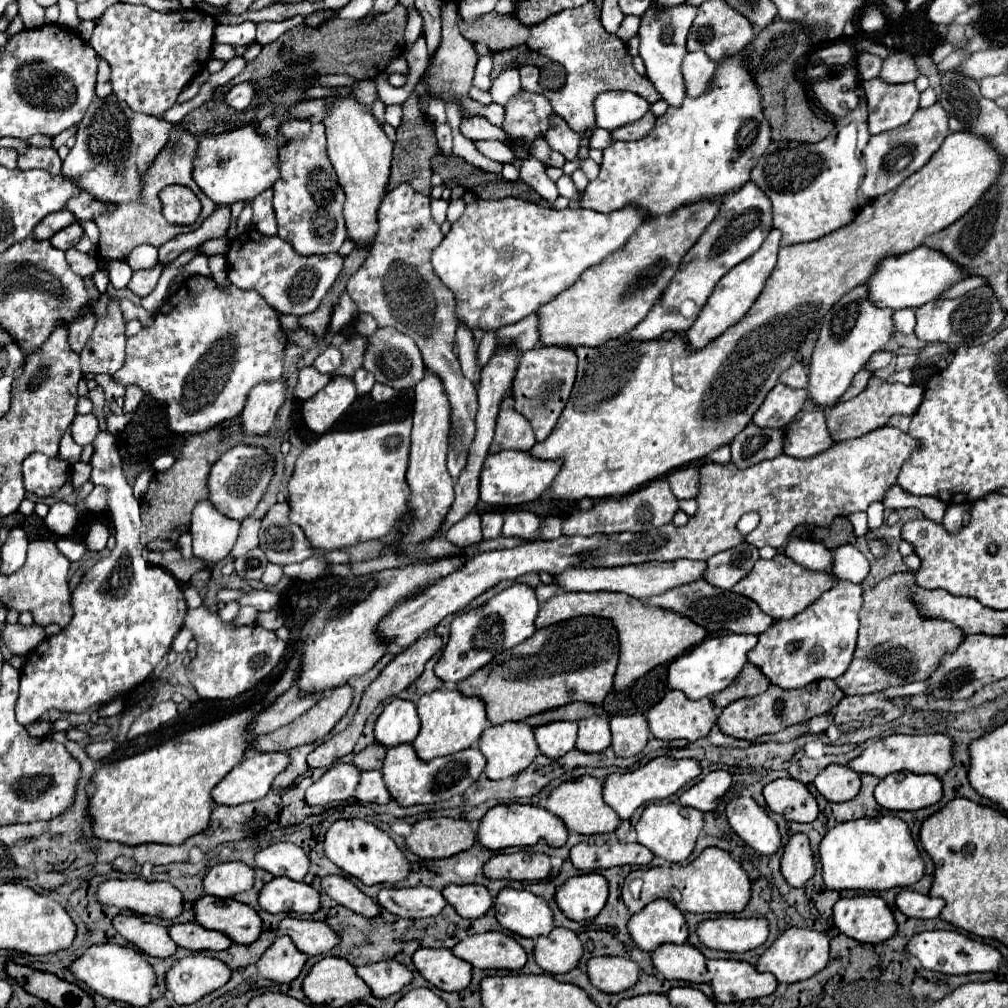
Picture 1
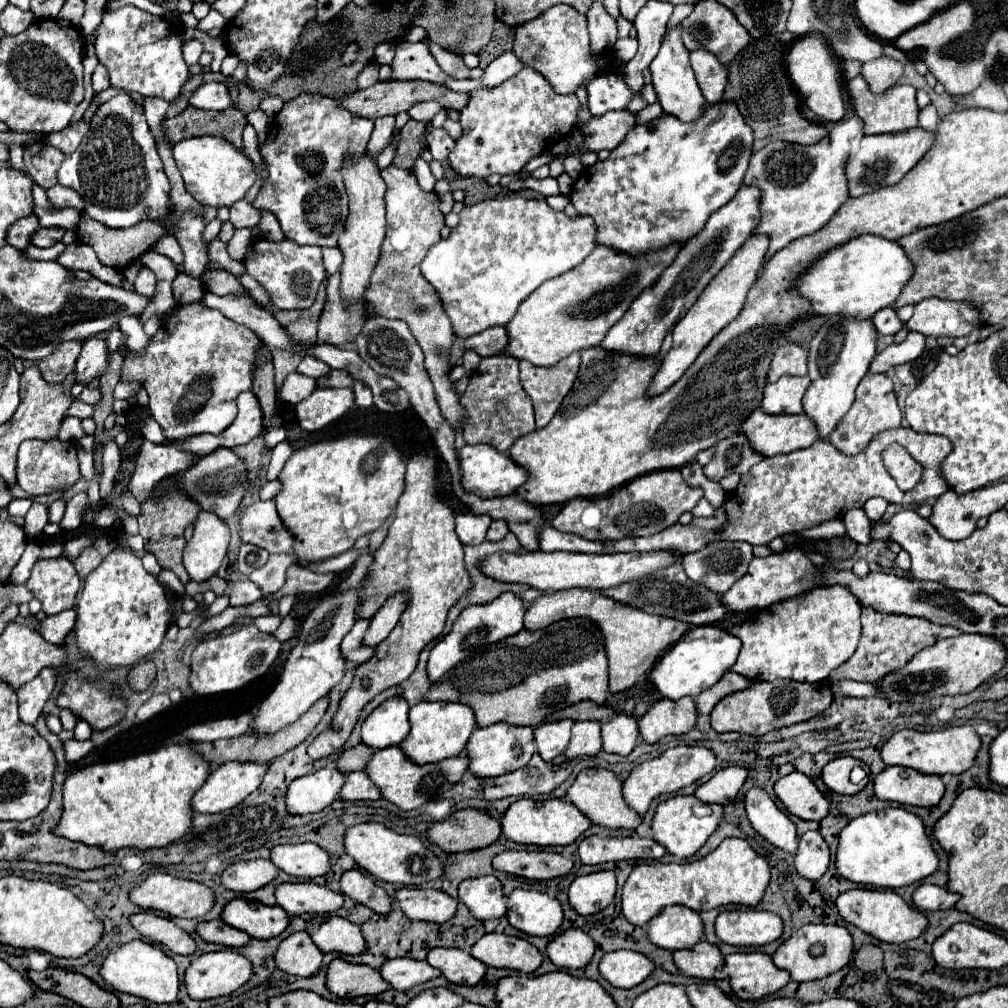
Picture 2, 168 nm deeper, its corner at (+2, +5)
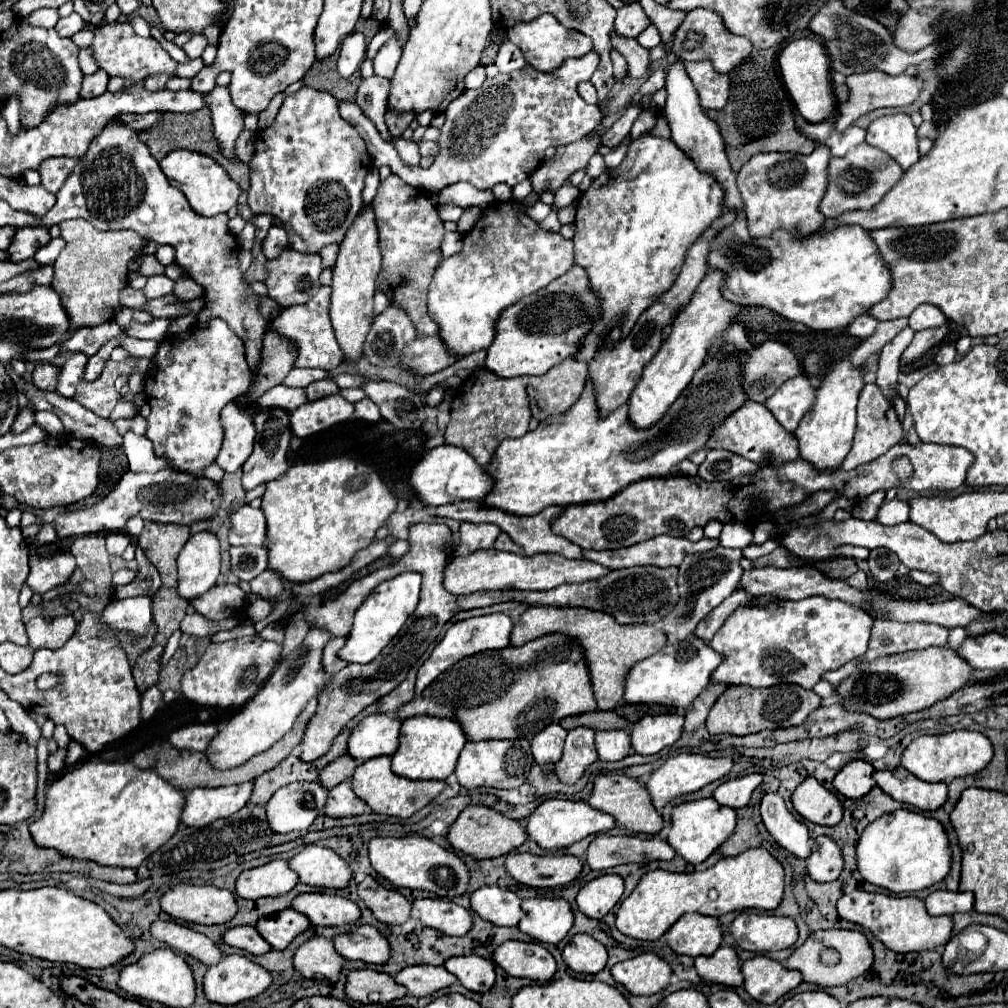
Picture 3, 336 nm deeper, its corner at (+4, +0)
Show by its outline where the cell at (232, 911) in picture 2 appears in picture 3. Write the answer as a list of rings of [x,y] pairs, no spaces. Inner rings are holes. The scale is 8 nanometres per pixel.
[[[289,908],[283,910],[271,918],[261,918],[257,922],[257,930],[265,936],[265,940],[275,950],[285,950],[295,936],[303,934],[311,928],[311,922],[305,918],[305,914]]]

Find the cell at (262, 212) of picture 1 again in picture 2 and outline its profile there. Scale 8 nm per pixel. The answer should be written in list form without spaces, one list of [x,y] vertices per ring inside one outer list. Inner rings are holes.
[[[261,211],[261,221],[259,221],[257,227],[261,229],[263,237],[269,239],[269,241],[283,241],[285,239],[285,235],[279,227],[279,221],[271,211]]]

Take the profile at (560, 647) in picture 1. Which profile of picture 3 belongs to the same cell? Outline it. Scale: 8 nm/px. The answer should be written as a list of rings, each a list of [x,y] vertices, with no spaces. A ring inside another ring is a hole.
[[[549,634],[537,640],[527,642],[519,648],[503,648],[503,650],[487,650],[483,654],[475,654],[463,658],[449,670],[445,670],[421,696],[415,696],[413,702],[407,702],[397,710],[399,720],[407,720],[413,716],[435,716],[449,718],[461,724],[467,740],[497,740],[517,738],[517,734],[537,734],[551,722],[559,722],[567,716],[585,714],[597,710],[597,702],[593,698],[591,680],[587,672],[587,664],[583,658],[581,646],[567,638],[565,634]]]

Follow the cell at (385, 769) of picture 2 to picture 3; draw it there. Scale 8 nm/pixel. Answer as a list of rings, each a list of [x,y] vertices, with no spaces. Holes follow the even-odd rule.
[[[377,756],[367,762],[361,762],[355,768],[349,782],[351,782],[353,792],[371,808],[371,812],[383,814],[383,816],[397,816],[397,818],[409,818],[411,814],[415,814],[417,810],[427,806],[445,788],[445,782],[437,782],[437,780],[417,782],[417,780],[407,780],[407,778],[395,776],[391,772],[391,758],[389,756]]]

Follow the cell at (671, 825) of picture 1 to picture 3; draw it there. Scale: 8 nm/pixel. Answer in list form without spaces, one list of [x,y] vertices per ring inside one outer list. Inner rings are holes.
[[[703,798],[703,800],[679,804],[673,808],[671,818],[673,820],[671,820],[671,832],[667,836],[667,842],[689,864],[705,862],[733,834],[735,824],[737,824],[737,812],[733,808],[721,806],[715,798]]]

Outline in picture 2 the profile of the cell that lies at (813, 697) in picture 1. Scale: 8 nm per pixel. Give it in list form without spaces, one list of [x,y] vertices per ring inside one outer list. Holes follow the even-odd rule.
[[[779,679],[773,683],[755,681],[749,689],[731,693],[731,695],[723,697],[719,701],[719,705],[715,705],[715,709],[711,711],[711,727],[717,733],[737,731],[737,733],[761,737],[773,729],[781,729],[785,725],[795,725],[795,723],[807,721],[807,719],[823,713],[823,709],[827,709],[833,699],[835,699],[835,695],[831,691],[829,681],[819,681],[819,683],[799,683],[799,681],[791,681],[791,679]]]

